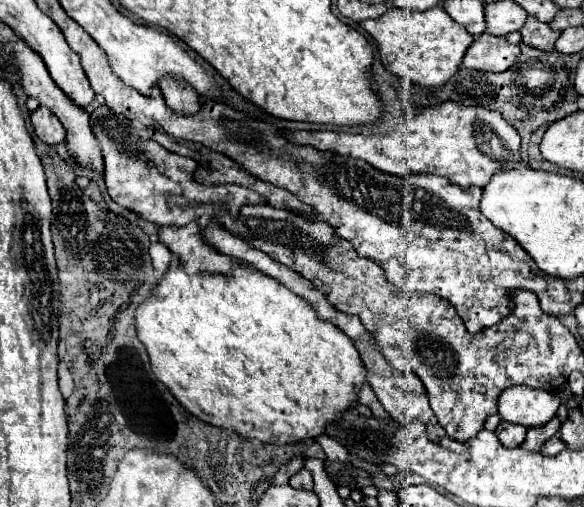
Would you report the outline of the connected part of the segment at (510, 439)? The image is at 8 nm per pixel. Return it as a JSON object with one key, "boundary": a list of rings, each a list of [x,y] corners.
{"boundary":[[[500,422],[498,428],[494,430],[494,434],[498,436],[498,440],[506,446],[506,448],[516,448],[524,442],[526,438],[526,428],[520,428],[520,424],[508,424],[508,422]]]}

